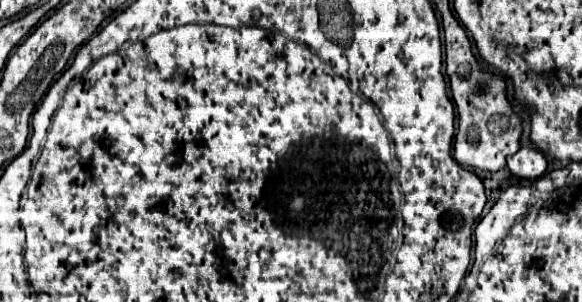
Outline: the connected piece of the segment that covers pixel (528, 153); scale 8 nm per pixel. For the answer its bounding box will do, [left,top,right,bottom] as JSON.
[508,148,546,180]

